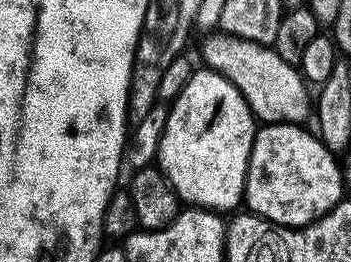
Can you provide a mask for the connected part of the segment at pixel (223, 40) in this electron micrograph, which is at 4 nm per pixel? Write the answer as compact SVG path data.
M210 33L202 43L202 59L211 71L218 71L244 97L250 110L263 124L293 123L305 124L306 90L299 68L284 61L274 51L273 46L253 43L235 35Z

